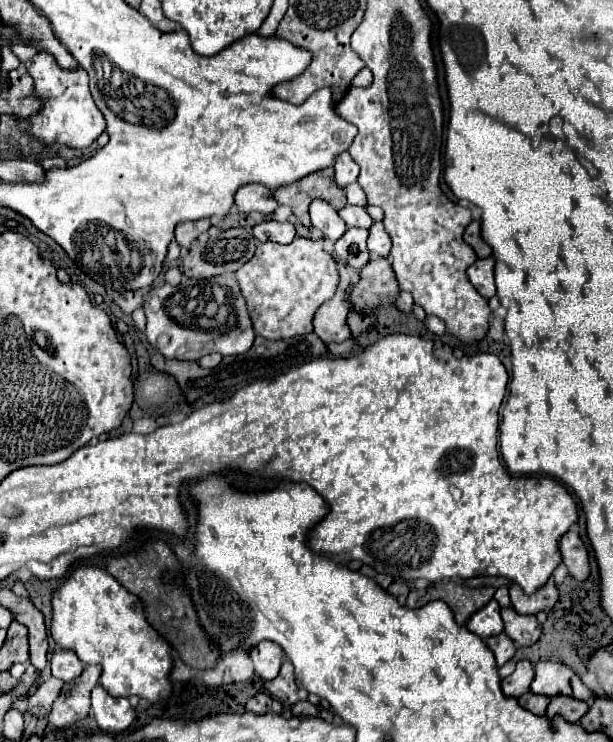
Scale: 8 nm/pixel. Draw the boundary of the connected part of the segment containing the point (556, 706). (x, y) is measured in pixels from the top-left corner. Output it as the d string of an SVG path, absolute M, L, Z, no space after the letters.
M556 696L550 700L546 714L552 718L554 714L560 714L566 722L578 722L588 712L588 704L568 698L568 696Z

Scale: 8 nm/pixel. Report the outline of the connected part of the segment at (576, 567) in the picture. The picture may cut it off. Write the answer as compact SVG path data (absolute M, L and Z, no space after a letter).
M568 530L560 538L560 554L562 554L562 564L568 568L568 574L576 580L584 580L590 572L588 564L588 552L580 536L572 530Z

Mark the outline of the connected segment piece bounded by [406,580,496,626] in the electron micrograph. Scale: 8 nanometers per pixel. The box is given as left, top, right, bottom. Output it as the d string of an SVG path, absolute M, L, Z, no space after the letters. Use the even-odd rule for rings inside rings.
M446 580L430 584L424 590L412 590L408 594L406 606L420 608L430 600L444 600L452 608L458 626L464 626L474 612L478 612L492 600L494 592L494 588L468 588L454 580Z

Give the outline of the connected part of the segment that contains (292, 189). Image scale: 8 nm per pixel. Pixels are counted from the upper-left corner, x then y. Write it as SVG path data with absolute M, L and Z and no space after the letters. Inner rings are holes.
M326 168L326 170L318 170L314 174L304 176L302 180L282 186L274 192L274 198L280 204L288 204L294 212L294 216L304 224L310 226L310 218L308 218L308 206L314 198L324 198L326 202L330 202L336 210L346 206L346 196L344 192L336 186L334 182L334 170Z

